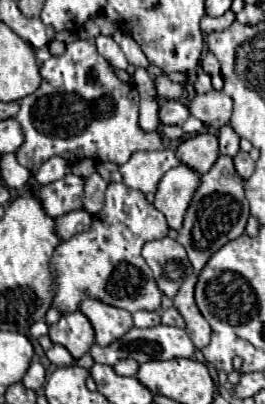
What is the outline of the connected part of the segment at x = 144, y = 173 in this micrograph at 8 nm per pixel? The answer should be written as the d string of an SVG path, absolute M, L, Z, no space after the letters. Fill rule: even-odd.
M171 149L139 151L133 153L131 159L119 167L119 171L127 187L139 189L143 193L155 193L163 173L167 173L175 165L179 165L179 159Z

